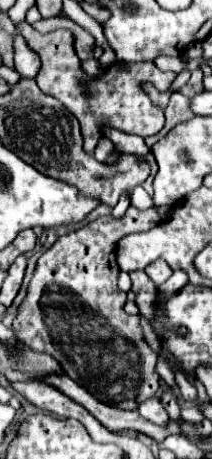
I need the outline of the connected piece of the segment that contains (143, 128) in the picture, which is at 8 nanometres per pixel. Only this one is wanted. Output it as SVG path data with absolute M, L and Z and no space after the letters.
M27 22L21 24L21 32L25 34L27 42L39 52L43 66L35 80L39 80L39 88L45 94L57 98L81 124L83 134L83 148L85 152L93 152L99 138L103 136L103 128L117 128L127 134L137 136L153 136L157 134L163 124L165 116L159 108L155 108L149 96L141 90L143 82L151 82L159 92L165 92L171 82L175 80L175 72L161 72L153 62L113 62L111 66L103 68L103 74L89 76L81 60L73 48L73 32L71 30L55 30L49 34L39 34Z

